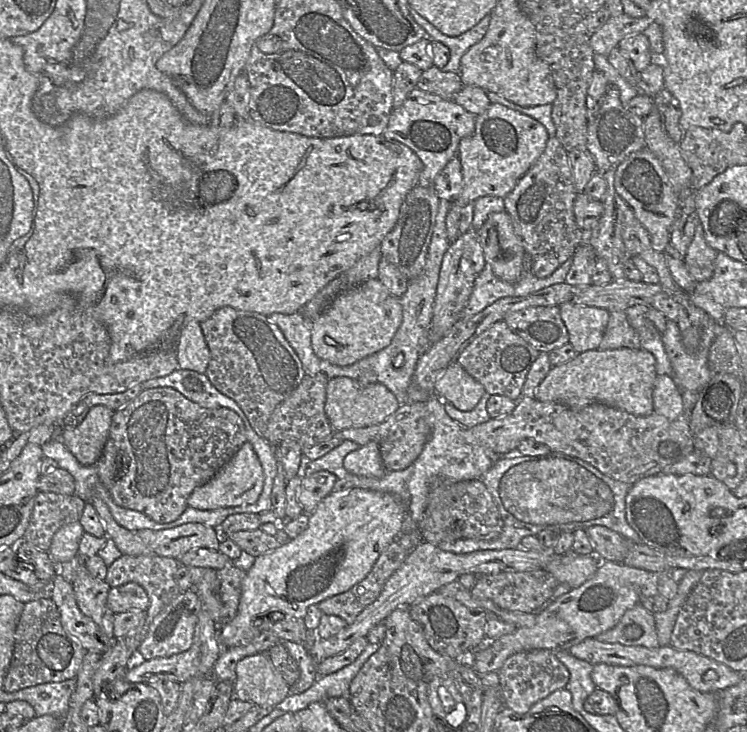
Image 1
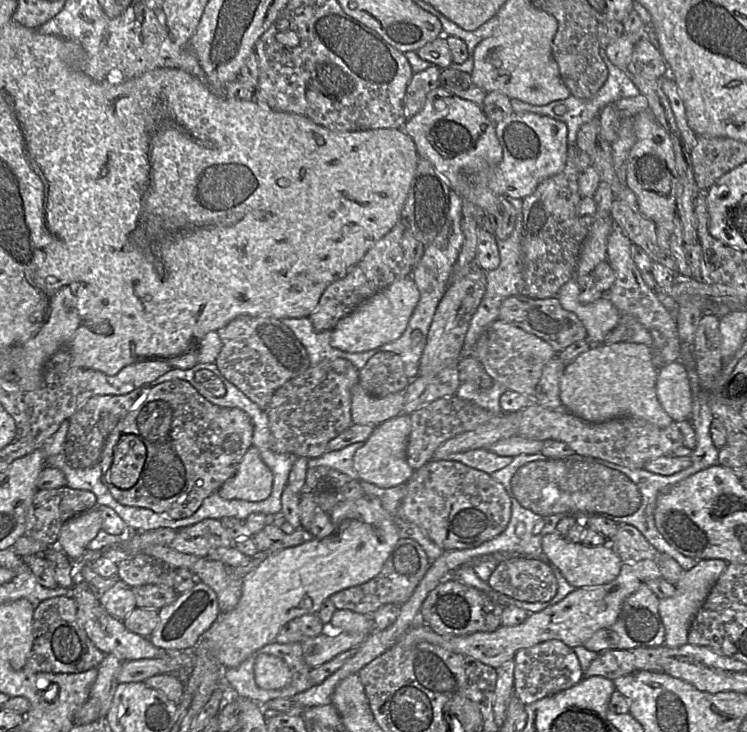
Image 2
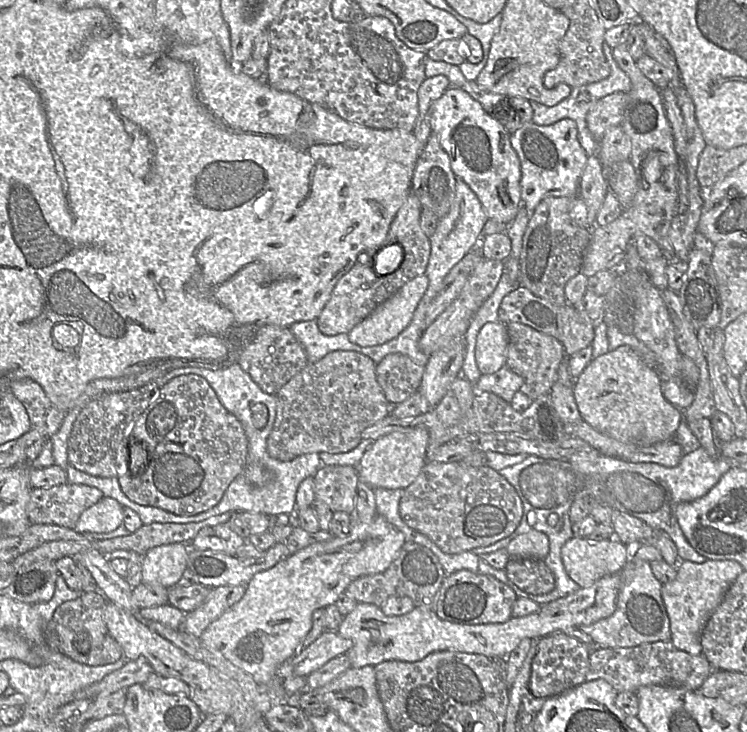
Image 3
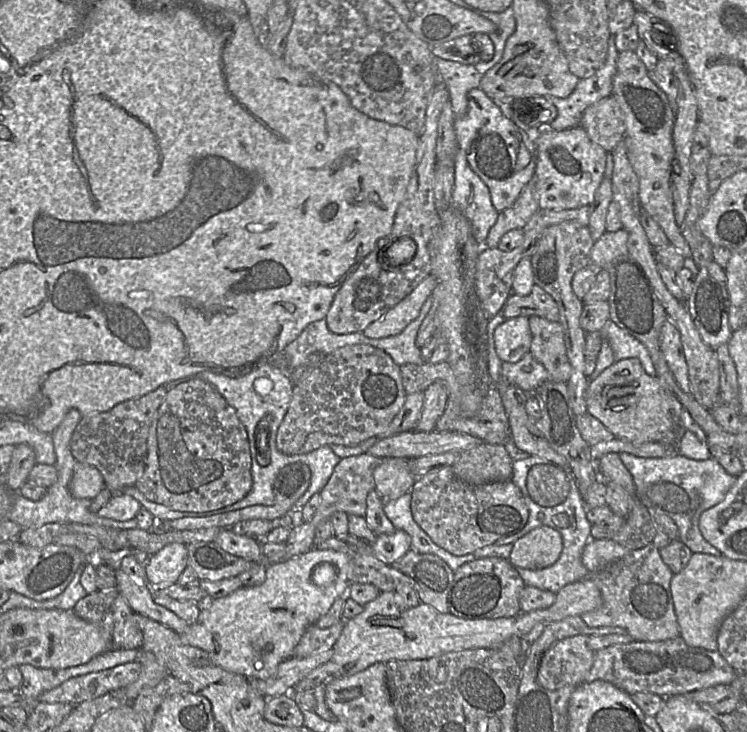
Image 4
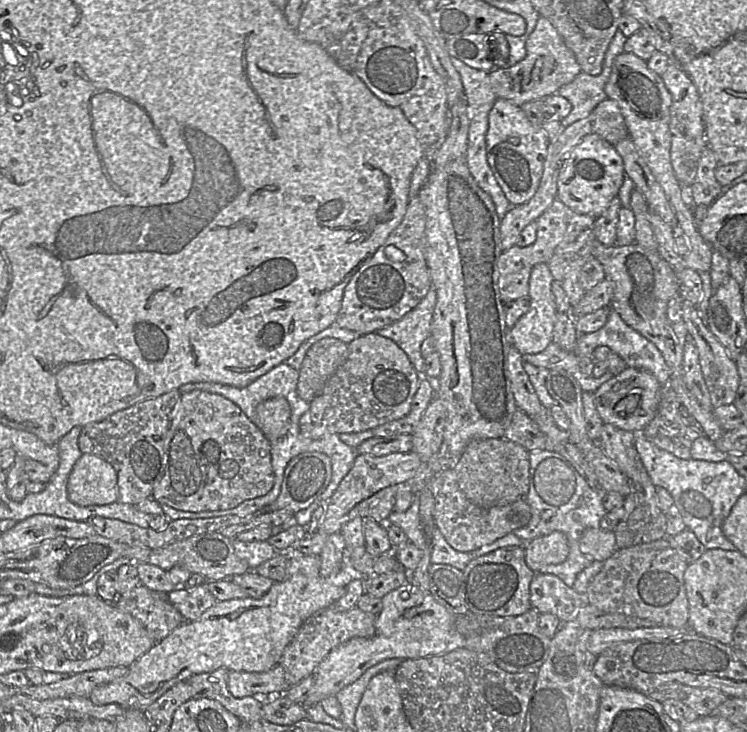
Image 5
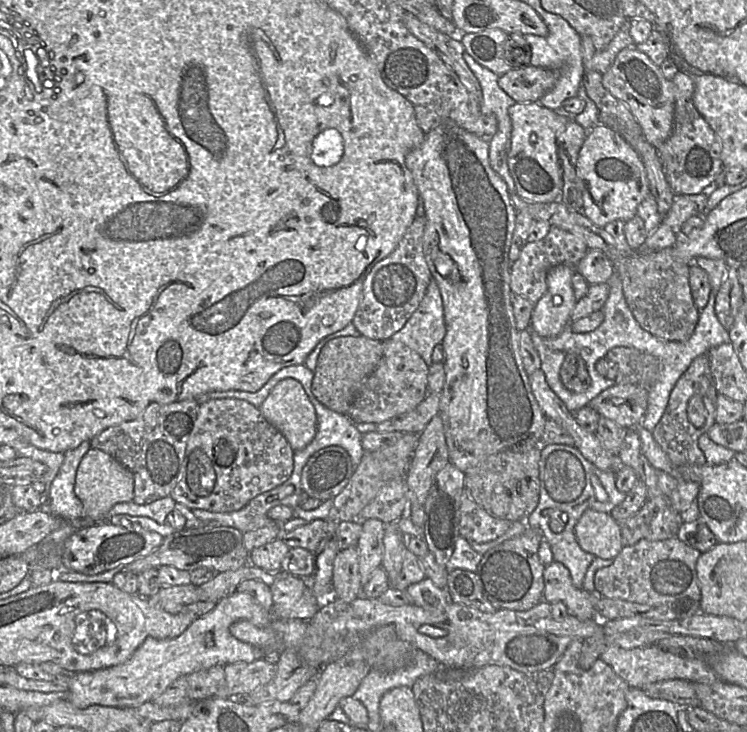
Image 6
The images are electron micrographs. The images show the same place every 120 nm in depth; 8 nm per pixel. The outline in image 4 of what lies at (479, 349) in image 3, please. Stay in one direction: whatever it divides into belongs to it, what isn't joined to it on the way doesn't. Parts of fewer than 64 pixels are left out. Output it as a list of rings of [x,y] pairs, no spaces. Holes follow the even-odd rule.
[[[529,317],[505,319],[493,331],[496,355],[502,362],[516,362],[529,353],[532,335]]]

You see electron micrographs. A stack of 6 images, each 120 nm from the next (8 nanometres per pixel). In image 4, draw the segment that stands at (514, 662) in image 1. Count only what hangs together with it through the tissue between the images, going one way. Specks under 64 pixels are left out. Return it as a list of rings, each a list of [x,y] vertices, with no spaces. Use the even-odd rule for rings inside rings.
[[[576,635],[558,641],[543,655],[537,672],[537,683],[555,691],[579,686],[594,662],[594,651],[588,647],[588,636]]]

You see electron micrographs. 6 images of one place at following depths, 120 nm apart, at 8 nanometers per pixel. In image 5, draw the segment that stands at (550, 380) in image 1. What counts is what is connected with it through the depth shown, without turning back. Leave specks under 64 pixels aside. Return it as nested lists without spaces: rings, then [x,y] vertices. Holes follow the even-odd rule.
[[[628,366],[603,383],[592,395],[595,408],[604,423],[637,433],[642,432],[656,416],[662,398],[662,388],[651,373]]]

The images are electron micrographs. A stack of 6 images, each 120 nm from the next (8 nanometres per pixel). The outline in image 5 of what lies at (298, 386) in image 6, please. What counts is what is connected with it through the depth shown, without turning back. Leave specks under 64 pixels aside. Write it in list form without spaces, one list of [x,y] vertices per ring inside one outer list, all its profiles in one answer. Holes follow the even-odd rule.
[[[273,397],[257,406],[259,427],[270,441],[285,436],[289,430],[291,407],[284,397]]]

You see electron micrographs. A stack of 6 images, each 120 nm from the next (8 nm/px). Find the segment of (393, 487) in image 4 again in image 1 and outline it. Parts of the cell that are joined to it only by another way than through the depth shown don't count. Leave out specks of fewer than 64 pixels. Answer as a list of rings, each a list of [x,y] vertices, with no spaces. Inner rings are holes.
[[[375,441],[350,452],[344,458],[343,465],[352,474],[370,478],[382,478],[388,471],[382,461],[380,447]]]

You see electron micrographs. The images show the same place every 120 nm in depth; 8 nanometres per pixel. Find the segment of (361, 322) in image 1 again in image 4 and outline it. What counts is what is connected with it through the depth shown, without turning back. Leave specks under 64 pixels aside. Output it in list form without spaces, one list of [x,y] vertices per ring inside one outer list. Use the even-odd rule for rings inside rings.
[[[430,273],[404,299],[389,309],[380,319],[369,324],[362,332],[368,338],[394,336],[419,315],[420,309],[436,286],[436,278]]]

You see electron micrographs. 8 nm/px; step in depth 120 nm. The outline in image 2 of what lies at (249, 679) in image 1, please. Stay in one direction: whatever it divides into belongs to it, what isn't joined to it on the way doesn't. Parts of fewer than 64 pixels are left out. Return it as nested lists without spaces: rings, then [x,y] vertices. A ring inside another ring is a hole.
[[[260,654],[254,663],[254,679],[261,689],[279,690],[289,685],[291,672],[281,659]]]

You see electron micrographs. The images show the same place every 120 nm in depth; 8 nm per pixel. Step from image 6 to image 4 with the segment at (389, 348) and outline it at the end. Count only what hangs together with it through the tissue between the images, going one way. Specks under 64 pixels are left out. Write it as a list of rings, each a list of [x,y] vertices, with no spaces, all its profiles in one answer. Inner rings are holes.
[[[367,344],[346,345],[291,373],[292,399],[281,422],[276,447],[286,455],[309,453],[323,445],[354,446],[379,436],[402,408],[406,392],[400,366],[385,351]]]

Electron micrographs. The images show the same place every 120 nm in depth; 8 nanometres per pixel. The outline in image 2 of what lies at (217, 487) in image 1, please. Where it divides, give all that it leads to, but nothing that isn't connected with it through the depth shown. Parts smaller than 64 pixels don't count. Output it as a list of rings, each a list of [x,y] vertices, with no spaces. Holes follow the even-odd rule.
[[[256,447],[248,448],[235,474],[217,490],[221,498],[259,502],[267,499],[272,490],[273,474],[263,462]]]

